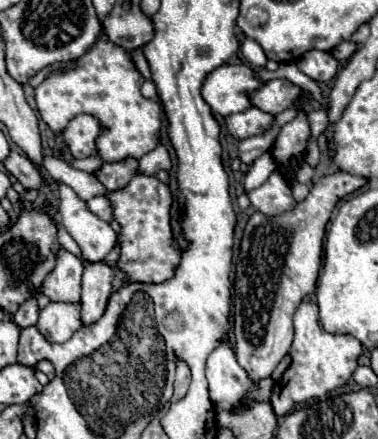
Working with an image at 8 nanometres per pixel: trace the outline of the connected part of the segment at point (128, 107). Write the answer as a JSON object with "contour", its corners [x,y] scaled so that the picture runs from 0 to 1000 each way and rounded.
{"contour":[[[259,91],[222,128],[196,137],[180,159],[132,164],[122,182],[90,200],[90,228],[106,269],[132,287],[143,305],[164,305],[180,278],[206,260],[238,260],[270,282],[270,296],[254,314],[254,342],[270,364],[370,364],[381,351],[418,333],[434,260],[418,232],[370,214],[376,187],[381,173],[354,150],[339,114],[307,105],[291,91]]]}

